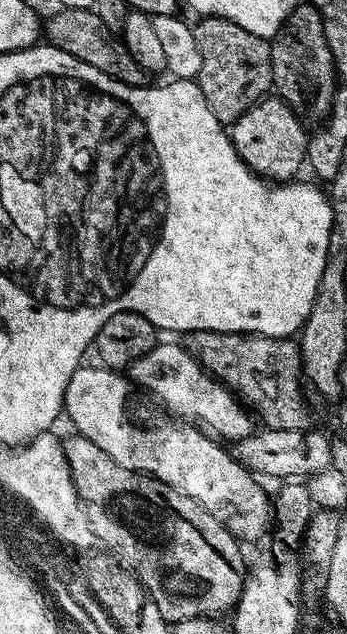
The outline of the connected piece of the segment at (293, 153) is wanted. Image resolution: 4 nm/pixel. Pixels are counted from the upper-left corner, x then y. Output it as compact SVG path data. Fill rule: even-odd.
M264 97L253 104L237 121L230 124L231 143L245 165L267 181L291 181L307 161L308 128L298 119L284 99ZM304 127L304 128L303 128Z

